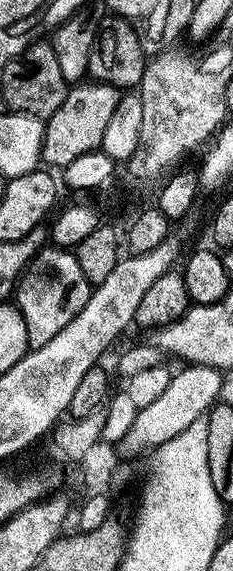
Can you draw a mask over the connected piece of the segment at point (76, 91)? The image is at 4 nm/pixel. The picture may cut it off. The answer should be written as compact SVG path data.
M88 80L83 84L73 85L66 96L66 104L62 104L62 108L58 108L58 112L54 112L54 116L47 119L44 132L43 161L49 167L63 168L74 164L74 160L79 160L82 156L97 153L101 149L109 123L116 121L121 113L119 112L120 98L122 98L122 91L117 86L111 86L110 84Z

